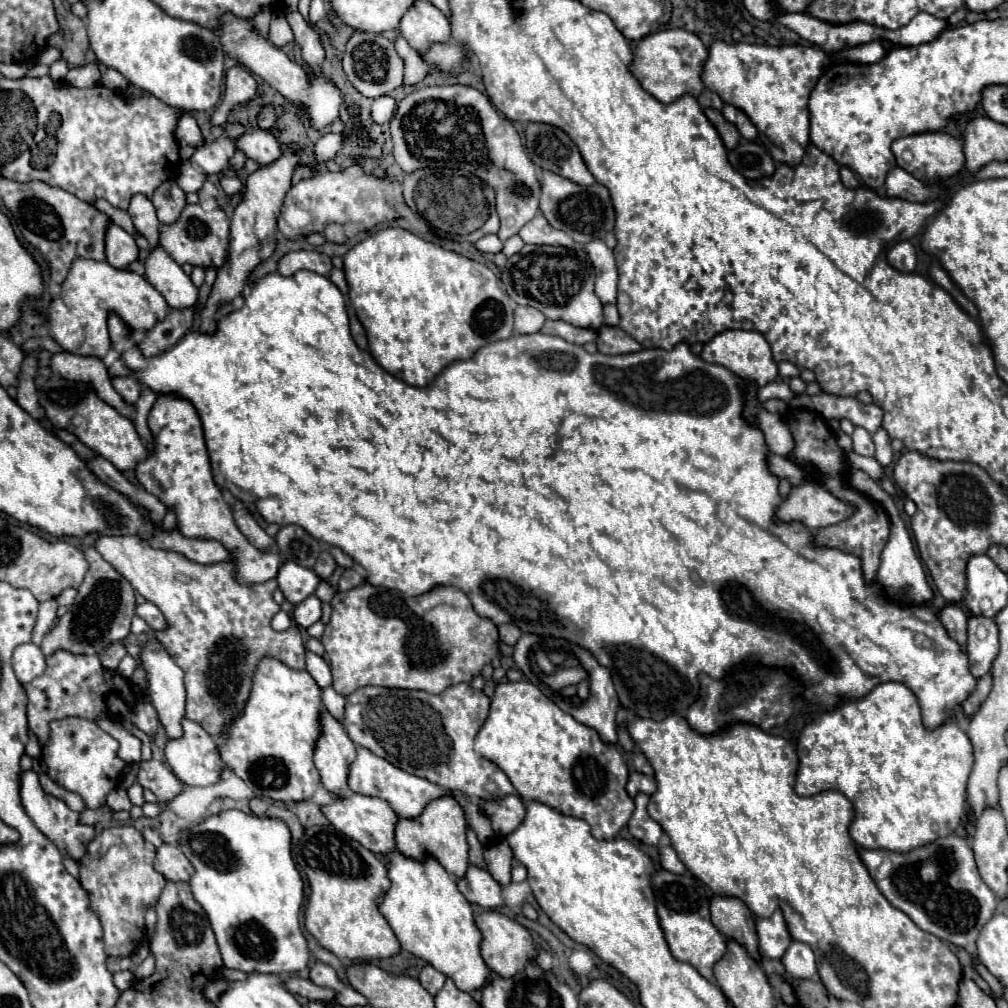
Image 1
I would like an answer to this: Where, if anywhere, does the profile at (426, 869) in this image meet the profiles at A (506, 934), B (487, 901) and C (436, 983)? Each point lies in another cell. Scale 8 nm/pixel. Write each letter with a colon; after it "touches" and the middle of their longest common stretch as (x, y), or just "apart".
A: touches (480, 943)
B: touches (462, 894)
C: touches (437, 969)

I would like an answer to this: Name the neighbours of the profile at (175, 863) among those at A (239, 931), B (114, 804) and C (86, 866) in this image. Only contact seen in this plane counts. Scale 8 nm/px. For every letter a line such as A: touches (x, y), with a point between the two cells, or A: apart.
A: touches (187, 859)
B: apart
C: touches (155, 868)

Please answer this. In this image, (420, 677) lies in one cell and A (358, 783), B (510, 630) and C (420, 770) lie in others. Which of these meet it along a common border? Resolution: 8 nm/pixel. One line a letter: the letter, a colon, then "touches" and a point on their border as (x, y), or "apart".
A: apart
B: touches (498, 633)
C: touches (407, 688)

